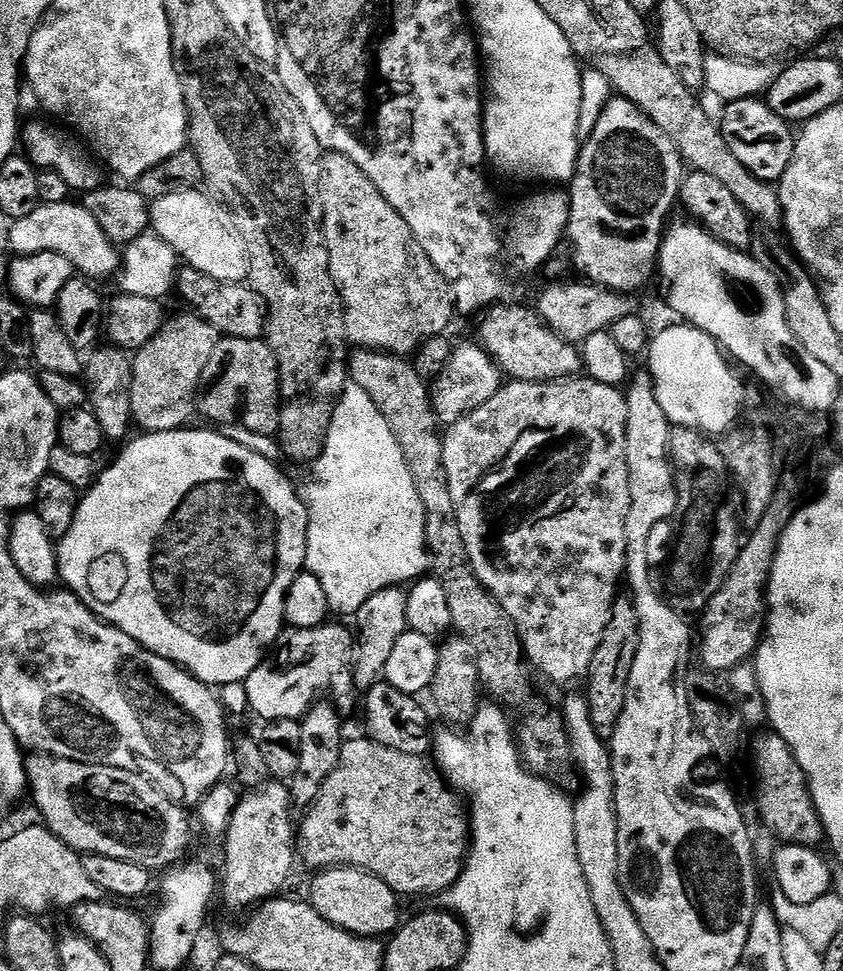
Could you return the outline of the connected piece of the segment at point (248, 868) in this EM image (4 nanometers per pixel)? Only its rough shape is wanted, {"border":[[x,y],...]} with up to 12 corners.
{"border":[[291,789],[237,801],[220,884],[230,909],[283,893],[296,863]]}

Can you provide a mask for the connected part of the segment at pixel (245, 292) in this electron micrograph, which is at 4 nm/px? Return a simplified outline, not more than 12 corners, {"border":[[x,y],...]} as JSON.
{"border":[[187,266],[175,291],[221,337],[258,340],[266,309],[247,283]]}

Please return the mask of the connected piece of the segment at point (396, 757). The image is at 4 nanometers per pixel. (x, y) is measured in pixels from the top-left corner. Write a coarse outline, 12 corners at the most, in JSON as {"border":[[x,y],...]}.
{"border":[[345,739],[298,824],[312,870],[458,882],[470,812],[431,759]]}

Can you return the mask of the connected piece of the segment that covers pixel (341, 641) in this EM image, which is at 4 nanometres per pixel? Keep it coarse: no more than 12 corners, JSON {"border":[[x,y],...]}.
{"border":[[285,627],[244,679],[251,715],[356,708],[354,636]]}

